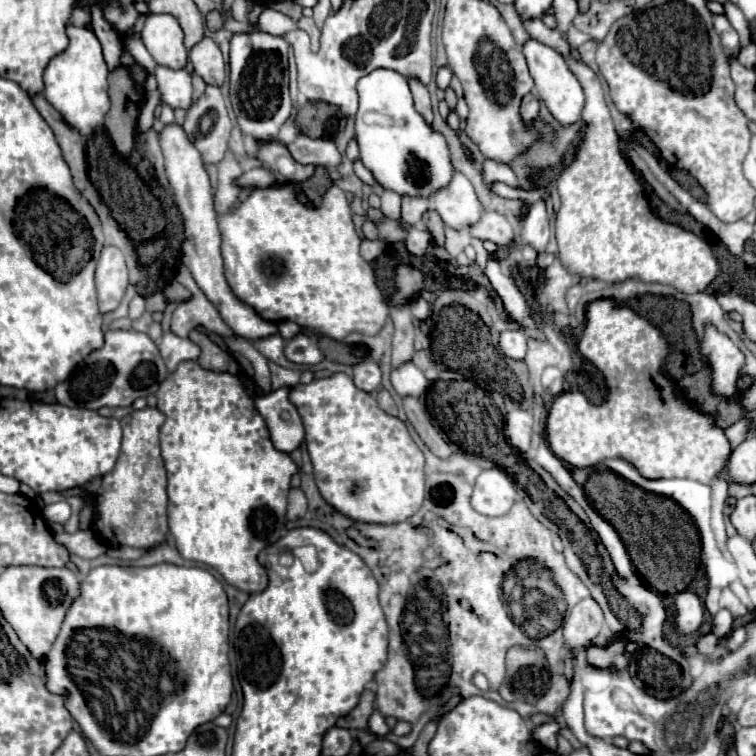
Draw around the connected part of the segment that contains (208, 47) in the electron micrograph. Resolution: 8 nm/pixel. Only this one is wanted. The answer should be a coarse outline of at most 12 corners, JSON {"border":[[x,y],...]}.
{"border":[[203,38],[189,50],[195,74],[221,86],[225,62],[219,46]]}

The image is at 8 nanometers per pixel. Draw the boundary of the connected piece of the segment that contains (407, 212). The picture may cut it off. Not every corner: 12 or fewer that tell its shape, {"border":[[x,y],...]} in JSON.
{"border":[[403,196],[401,216],[407,224],[419,226],[429,210],[429,198]]}

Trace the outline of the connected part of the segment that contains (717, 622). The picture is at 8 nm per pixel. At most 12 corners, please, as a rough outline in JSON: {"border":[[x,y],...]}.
{"border":[[729,610],[713,616],[713,634],[729,636],[733,630],[733,616]]}

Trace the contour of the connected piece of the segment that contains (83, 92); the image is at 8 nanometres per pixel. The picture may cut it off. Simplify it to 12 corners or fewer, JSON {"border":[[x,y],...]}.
{"border":[[67,28],[43,94],[81,136],[109,112],[97,36]]}

